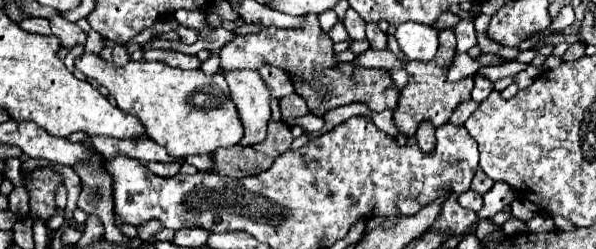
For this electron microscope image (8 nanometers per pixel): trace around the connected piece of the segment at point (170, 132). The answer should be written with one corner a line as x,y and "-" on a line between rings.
83,53
75,59
75,67
87,77
95,79
99,85
107,87
115,97
117,107
125,113
135,115
143,127
145,135
167,149
171,157
189,157
211,153
219,147
233,147
241,141
243,129
229,101
229,87
223,75
205,75
201,69
183,71
173,69
161,61
129,61
119,67
97,53

